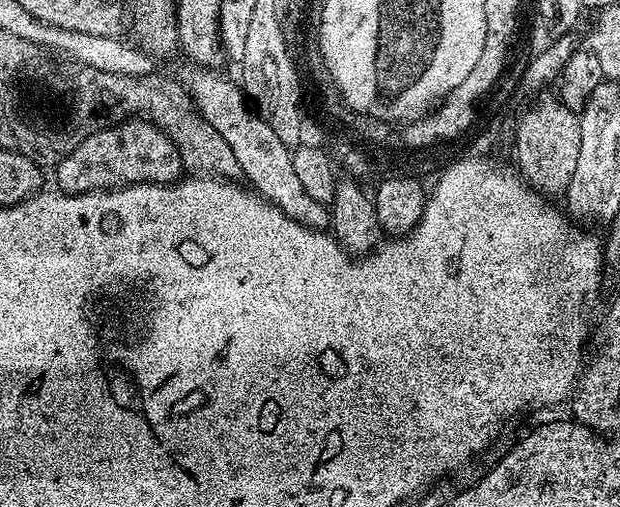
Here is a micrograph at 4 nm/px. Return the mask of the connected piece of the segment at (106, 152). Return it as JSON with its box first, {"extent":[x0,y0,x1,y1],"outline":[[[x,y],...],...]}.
{"extent":[55,118,182,195],"outline":[[[138,118],[108,127],[83,141],[79,149],[75,149],[55,168],[56,186],[67,195],[86,195],[89,191],[112,191],[114,187],[130,187],[133,183],[175,183],[182,178],[181,158],[175,145],[154,124]]]}

